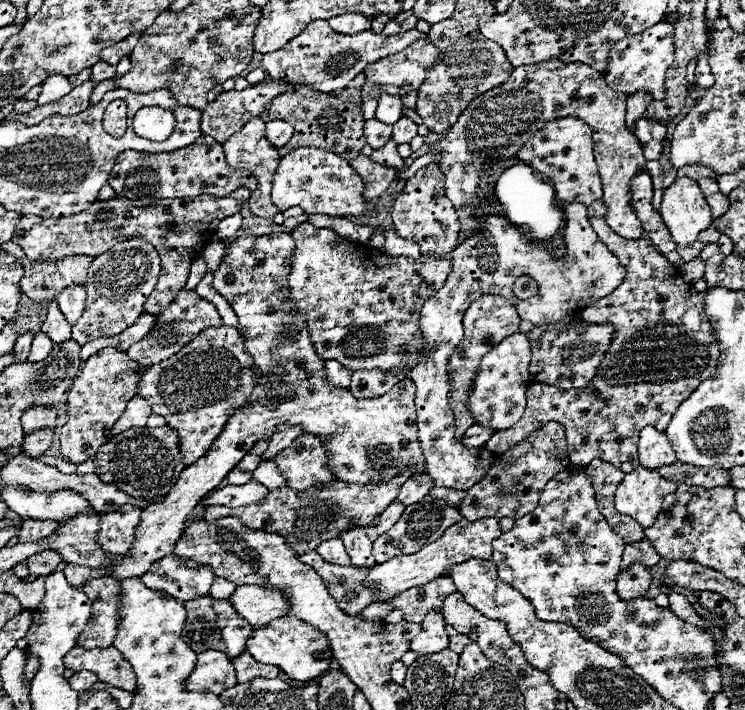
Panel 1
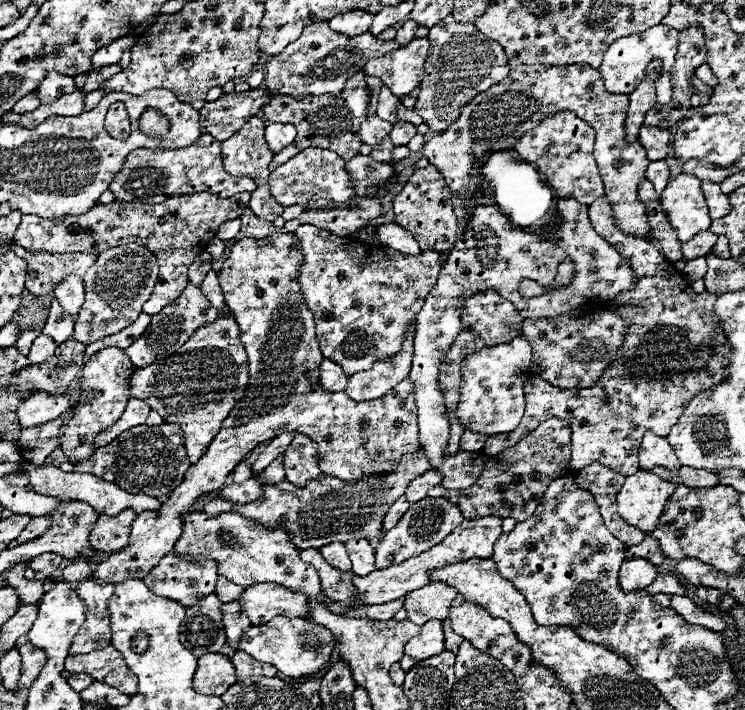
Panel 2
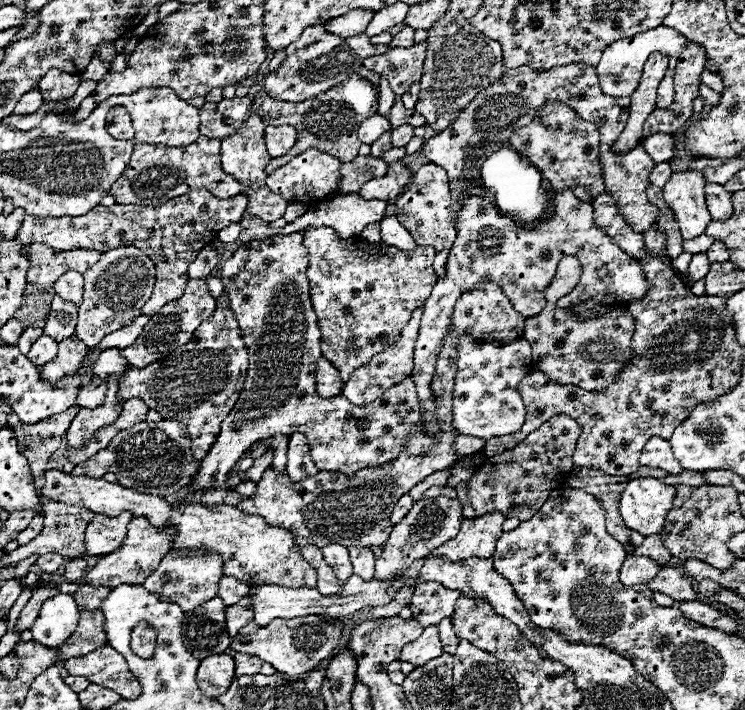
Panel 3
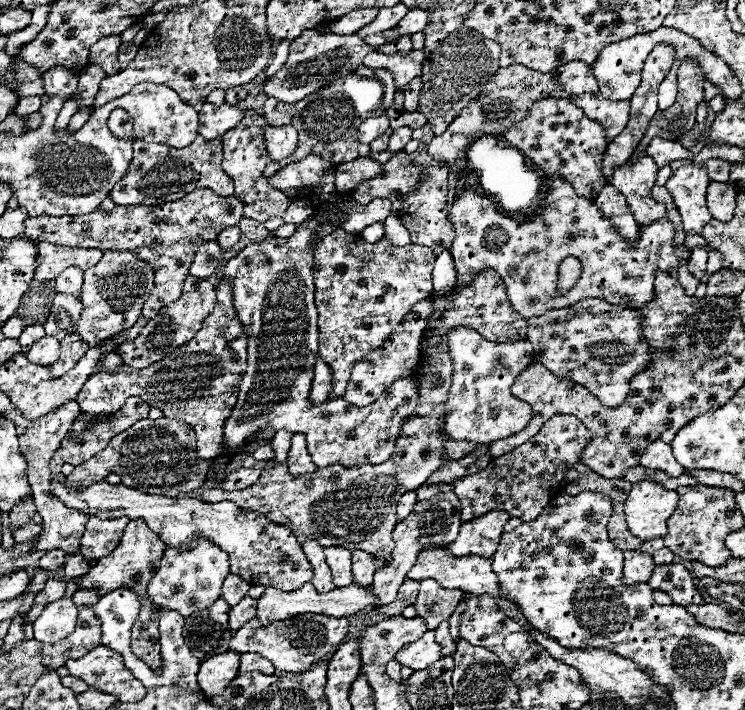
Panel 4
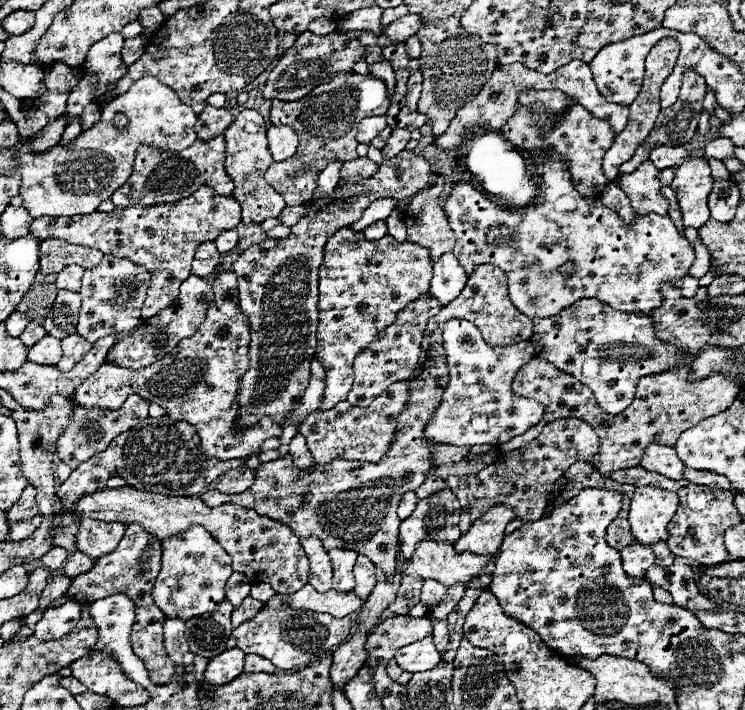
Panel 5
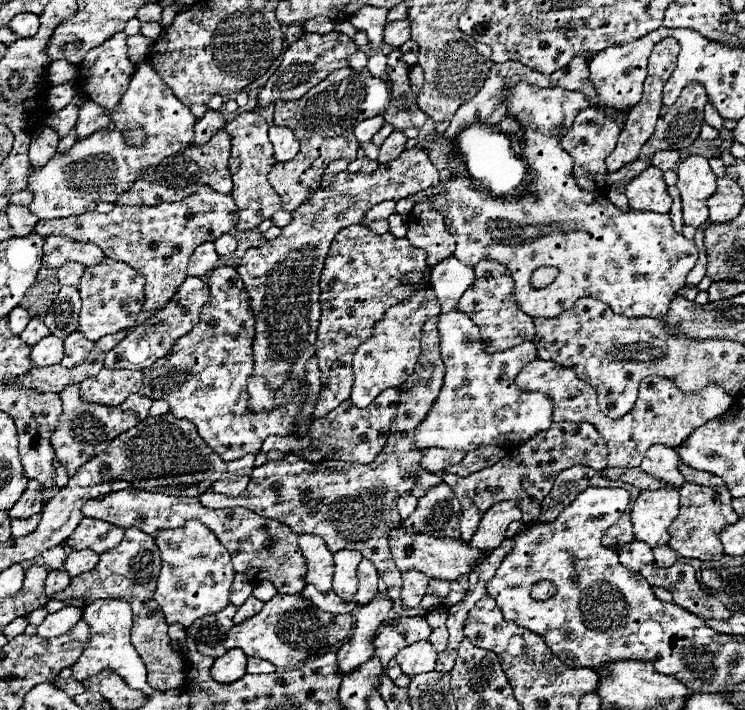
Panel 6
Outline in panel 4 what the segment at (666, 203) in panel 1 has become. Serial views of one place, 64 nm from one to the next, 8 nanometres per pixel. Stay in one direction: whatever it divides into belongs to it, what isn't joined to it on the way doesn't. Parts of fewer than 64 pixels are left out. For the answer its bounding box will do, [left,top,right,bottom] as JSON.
[666,162,712,232]

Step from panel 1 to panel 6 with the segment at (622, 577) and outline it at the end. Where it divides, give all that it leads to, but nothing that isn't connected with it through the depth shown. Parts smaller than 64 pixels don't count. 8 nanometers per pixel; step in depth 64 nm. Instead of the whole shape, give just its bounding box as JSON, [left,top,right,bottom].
[620,542,654,572]

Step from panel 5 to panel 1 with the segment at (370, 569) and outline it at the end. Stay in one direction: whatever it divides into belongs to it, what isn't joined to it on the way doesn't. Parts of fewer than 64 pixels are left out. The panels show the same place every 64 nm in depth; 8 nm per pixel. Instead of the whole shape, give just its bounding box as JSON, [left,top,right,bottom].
[342,528,376,568]

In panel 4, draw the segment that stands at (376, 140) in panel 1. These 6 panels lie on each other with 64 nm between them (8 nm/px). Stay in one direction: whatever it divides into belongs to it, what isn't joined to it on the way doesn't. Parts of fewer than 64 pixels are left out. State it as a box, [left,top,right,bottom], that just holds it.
[358,116,388,144]

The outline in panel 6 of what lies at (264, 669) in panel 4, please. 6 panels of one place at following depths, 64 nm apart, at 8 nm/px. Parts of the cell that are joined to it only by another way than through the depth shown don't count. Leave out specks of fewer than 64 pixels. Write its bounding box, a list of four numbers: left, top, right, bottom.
[248,658,276,674]

